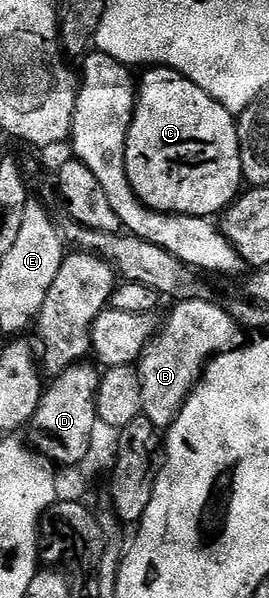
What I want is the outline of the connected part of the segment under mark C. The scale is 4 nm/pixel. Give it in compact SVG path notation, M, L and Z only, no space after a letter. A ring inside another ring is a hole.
M149 67L143 72L144 76L138 79L138 94L136 97L136 112L130 125L130 133L126 137L126 177L130 177L130 185L134 193L148 207L153 207L156 211L162 211L169 215L203 215L205 217L216 217L225 209L236 202L242 191L244 183L244 174L242 173L242 153L240 152L240 142L238 141L238 129L236 128L238 119L231 111L227 111L210 93L198 89L194 81L184 79L182 73L178 73L172 67Z

